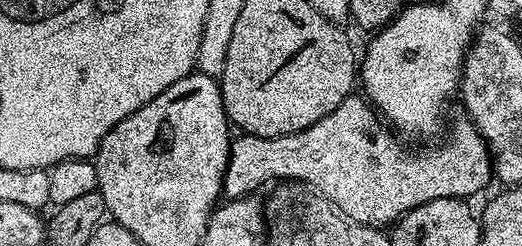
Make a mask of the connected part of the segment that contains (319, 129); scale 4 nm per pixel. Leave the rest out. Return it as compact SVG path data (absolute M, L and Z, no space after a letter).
M352 93L345 101L341 101L341 105L337 105L337 109L333 109L333 113L321 117L321 121L309 129L281 137L240 134L231 140L231 152L223 178L223 195L227 199L245 199L255 193L258 187L266 188L276 181L308 183L345 217L361 225L387 229L398 223L405 213L417 209L417 205L438 199L467 201L472 198L470 195L477 194L487 182L492 182L491 152L487 150L487 143L470 119L460 117L452 127L450 124L446 128L438 142L424 146L427 147L424 151L406 151L402 147L404 144L390 130L375 131L375 119L377 112L374 106L362 94Z

